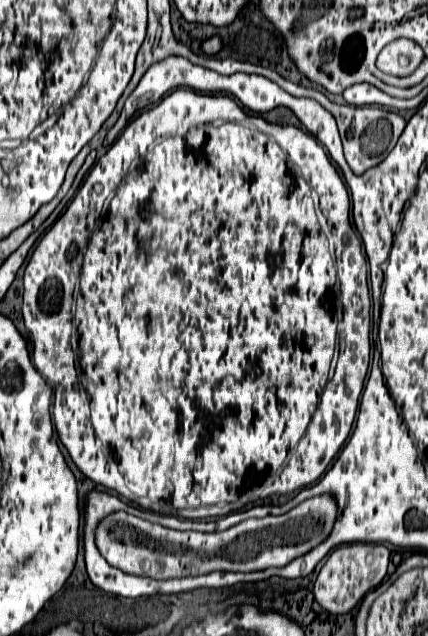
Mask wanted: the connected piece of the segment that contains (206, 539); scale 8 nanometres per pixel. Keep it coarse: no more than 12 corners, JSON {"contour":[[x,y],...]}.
{"contour":[[330,497],[226,531],[122,511],[96,531],[124,573],[172,579],[282,567],[336,519]]}

